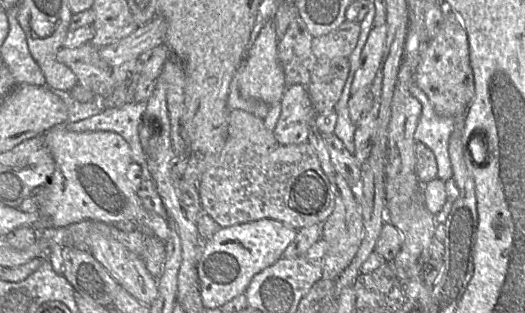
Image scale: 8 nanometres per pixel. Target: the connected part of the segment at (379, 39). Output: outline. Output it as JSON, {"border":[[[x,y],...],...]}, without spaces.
{"border":[[[386,25],[373,26],[370,30],[359,57],[358,67],[351,85],[351,94],[370,89],[383,55],[386,32]]]}

